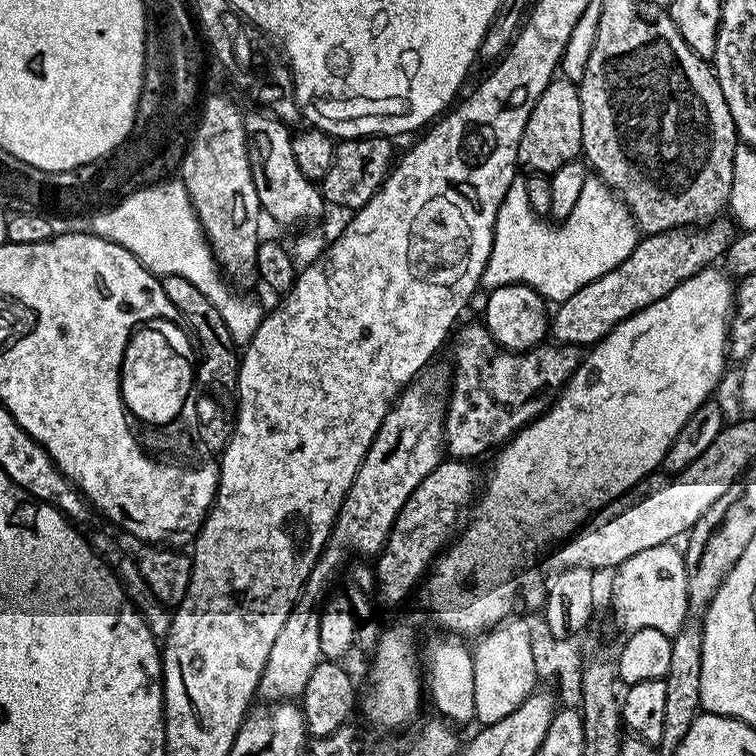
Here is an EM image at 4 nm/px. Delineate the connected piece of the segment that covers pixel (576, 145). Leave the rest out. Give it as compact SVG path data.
M553 78L542 90L542 98L530 110L522 142L518 146L517 165L528 174L551 174L566 162L577 159L582 152L582 106L580 90L567 78Z

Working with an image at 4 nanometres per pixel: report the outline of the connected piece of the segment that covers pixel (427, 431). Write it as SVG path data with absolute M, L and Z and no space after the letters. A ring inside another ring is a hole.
M435 366L420 373L418 379L407 385L394 406L389 407L388 416L376 431L366 458L360 463L358 474L346 494L336 515L336 523L328 536L323 552L304 583L304 589L290 610L274 646L270 646L270 658L262 670L258 696L264 702L292 702L303 697L306 682L314 674L314 666L322 659L318 646L318 622L320 605L329 595L328 587L336 575L341 575L348 552L361 552L369 558L383 552L384 543L402 510L406 498L414 494L418 482L426 478L442 463L444 447L444 409L442 395L446 386L446 372Z

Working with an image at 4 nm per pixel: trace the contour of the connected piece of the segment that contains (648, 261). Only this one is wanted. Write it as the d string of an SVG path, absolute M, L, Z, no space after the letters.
M717 218L703 226L672 228L668 232L654 232L645 235L628 255L626 262L614 270L594 278L582 290L570 294L570 298L559 301L560 308L551 313L550 336L557 344L578 344L591 346L600 341L614 326L626 318L642 311L646 306L658 302L674 286L686 282L695 272L715 265L716 259L727 253L733 239L734 224L731 219Z

